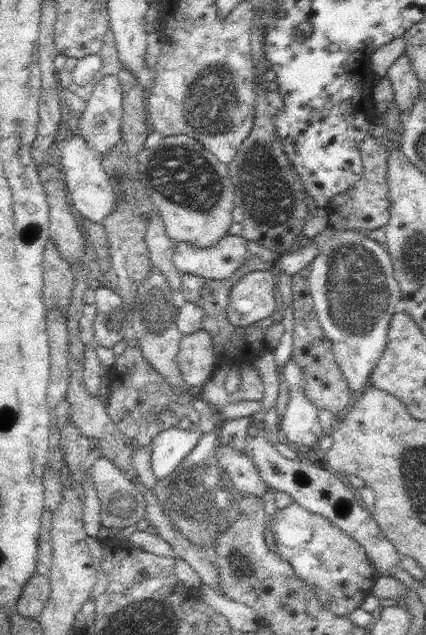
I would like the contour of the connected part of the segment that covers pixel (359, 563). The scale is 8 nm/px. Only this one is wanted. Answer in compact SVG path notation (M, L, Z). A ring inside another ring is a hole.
M291 503L285 509L277 509L277 513L269 517L267 525L275 535L279 557L293 567L299 579L313 585L317 599L331 613L347 617L371 593L377 571L367 561L365 549L357 541L353 541L353 537L335 527L327 517L311 513L299 503Z

